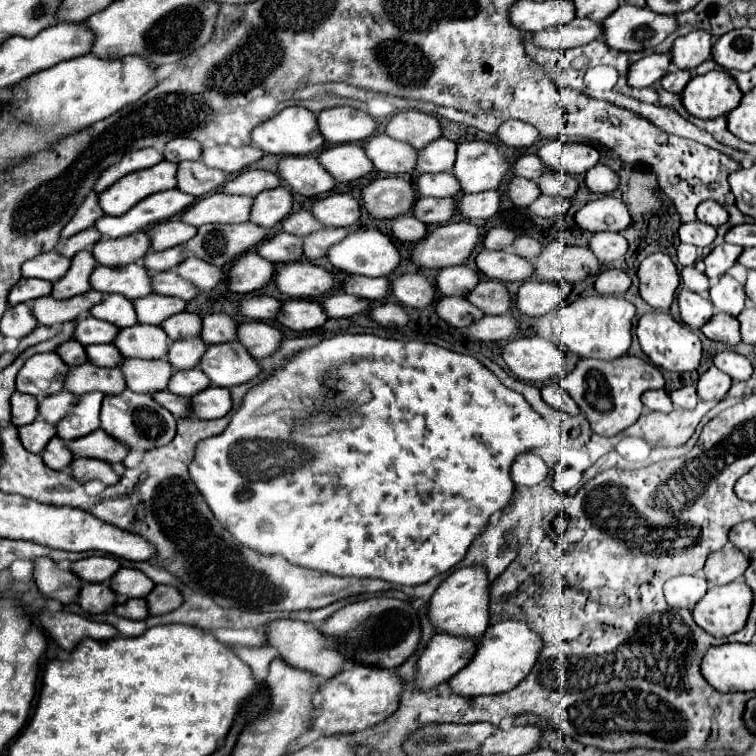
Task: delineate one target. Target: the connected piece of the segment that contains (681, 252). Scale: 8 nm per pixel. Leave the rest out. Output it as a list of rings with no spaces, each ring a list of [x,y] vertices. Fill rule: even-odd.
[[[679,244],[677,248],[677,258],[681,266],[693,266],[697,262],[697,248],[691,244]]]

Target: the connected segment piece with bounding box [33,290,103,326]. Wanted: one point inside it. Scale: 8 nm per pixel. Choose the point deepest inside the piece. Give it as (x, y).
(48, 311)

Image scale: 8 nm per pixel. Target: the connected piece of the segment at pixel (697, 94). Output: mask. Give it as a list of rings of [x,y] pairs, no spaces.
[[[725,70],[695,76],[681,92],[683,106],[695,118],[719,118],[735,110],[743,98],[735,78]]]

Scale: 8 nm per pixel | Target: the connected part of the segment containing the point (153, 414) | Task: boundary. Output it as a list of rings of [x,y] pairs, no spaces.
[[[123,390],[117,396],[105,396],[103,398],[101,428],[133,450],[151,450],[157,446],[165,446],[173,440],[175,416],[171,412],[167,412],[167,408],[163,408],[161,404],[155,404],[153,396]]]

